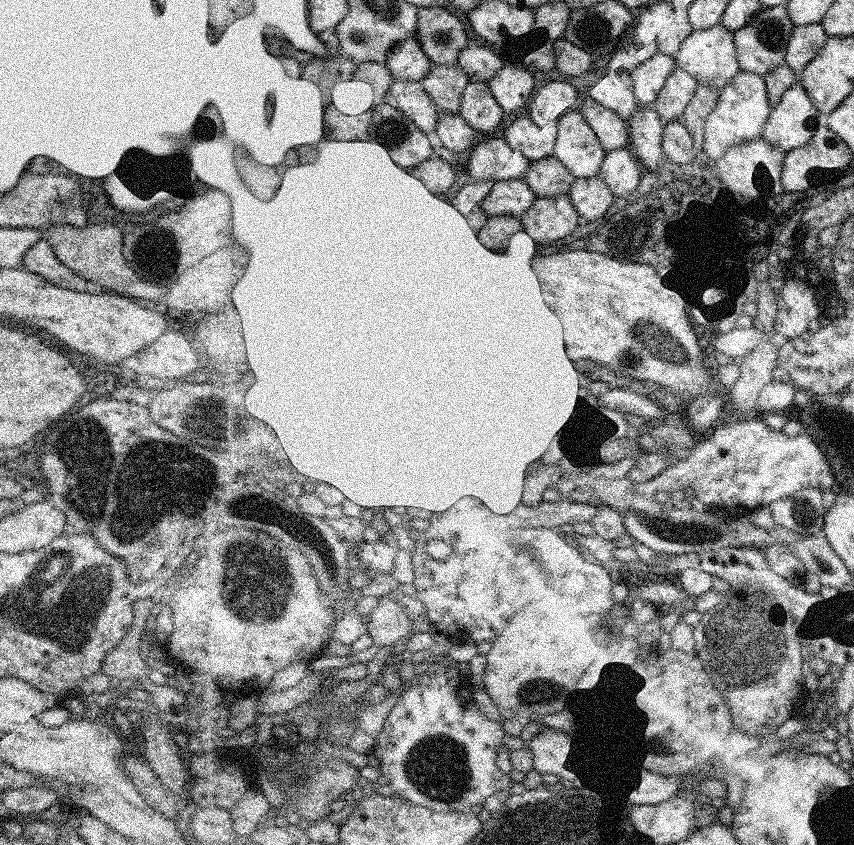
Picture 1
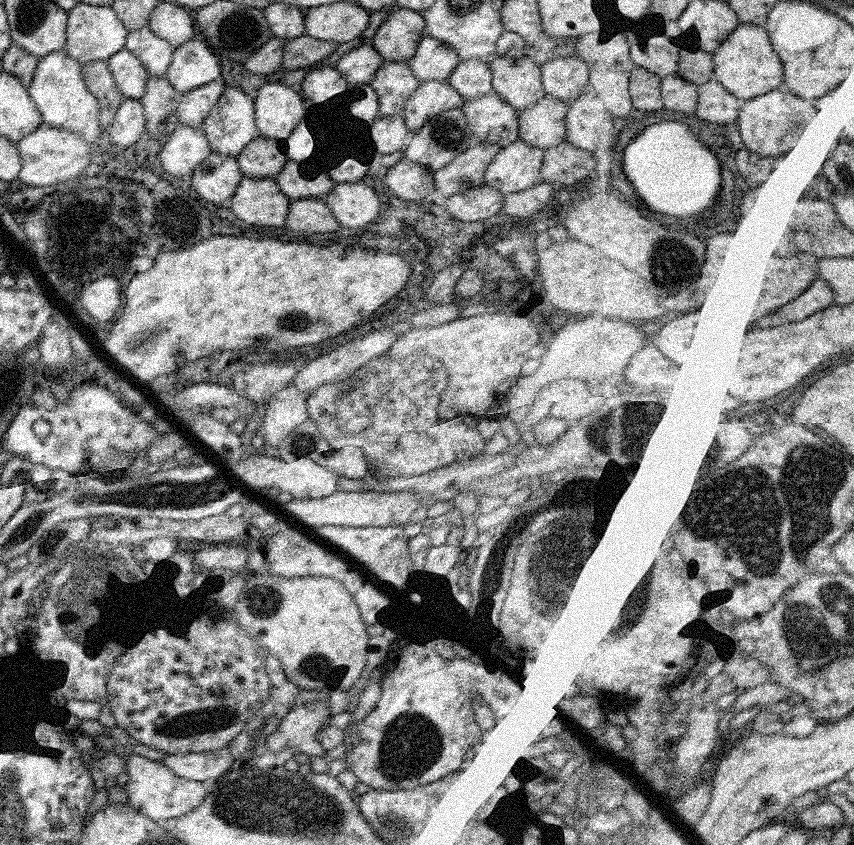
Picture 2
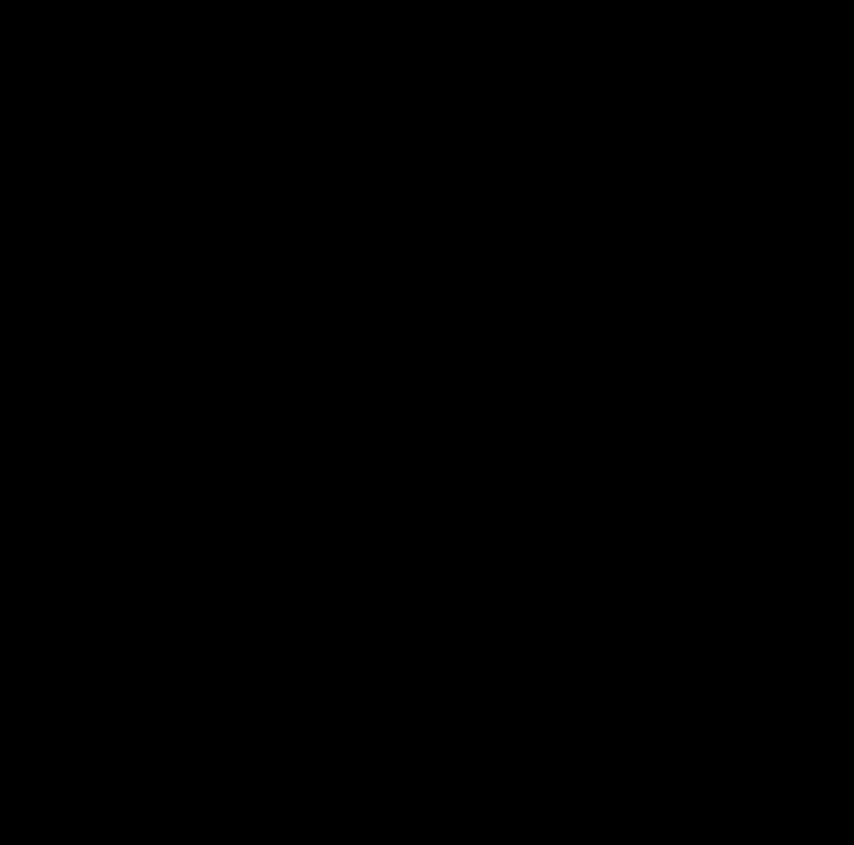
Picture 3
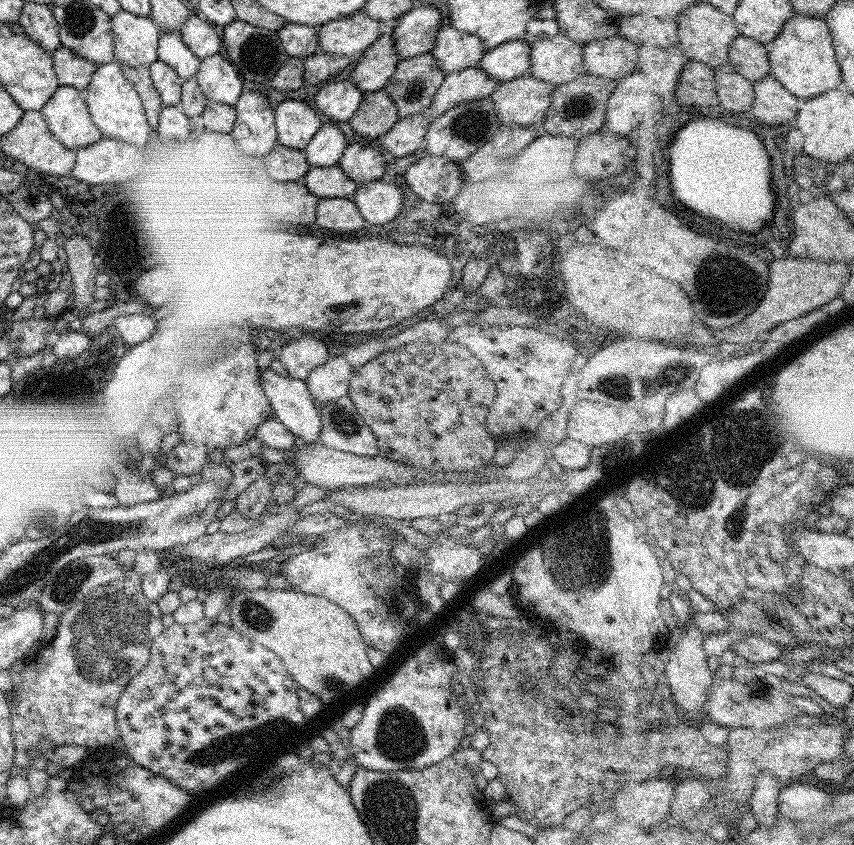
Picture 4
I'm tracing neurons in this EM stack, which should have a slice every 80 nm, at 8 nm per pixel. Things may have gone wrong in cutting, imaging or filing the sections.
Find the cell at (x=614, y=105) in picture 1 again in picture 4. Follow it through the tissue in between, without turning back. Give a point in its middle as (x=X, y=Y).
(x=219, y=82)

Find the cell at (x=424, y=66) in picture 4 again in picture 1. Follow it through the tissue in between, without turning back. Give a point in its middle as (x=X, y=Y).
(x=446, y=82)

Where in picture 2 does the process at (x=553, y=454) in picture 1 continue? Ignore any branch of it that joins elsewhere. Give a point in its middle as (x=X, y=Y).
(x=287, y=411)

